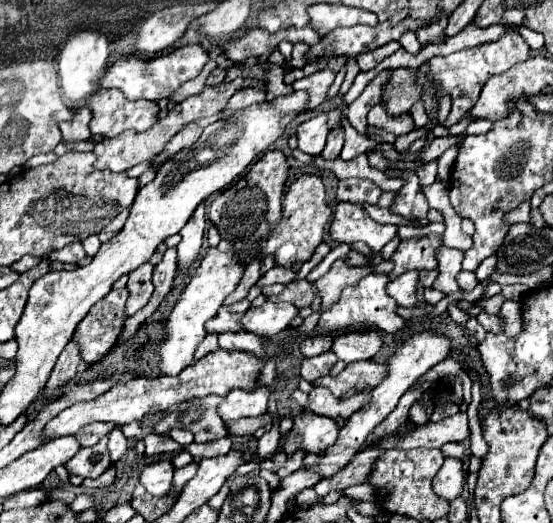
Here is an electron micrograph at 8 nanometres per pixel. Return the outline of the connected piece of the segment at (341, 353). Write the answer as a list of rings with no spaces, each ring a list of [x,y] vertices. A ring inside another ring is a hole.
[[[363,330],[363,332],[347,332],[339,334],[333,342],[333,352],[337,354],[337,364],[333,366],[333,376],[337,376],[347,364],[359,362],[359,360],[371,360],[379,348],[381,348],[381,338],[375,330]]]

